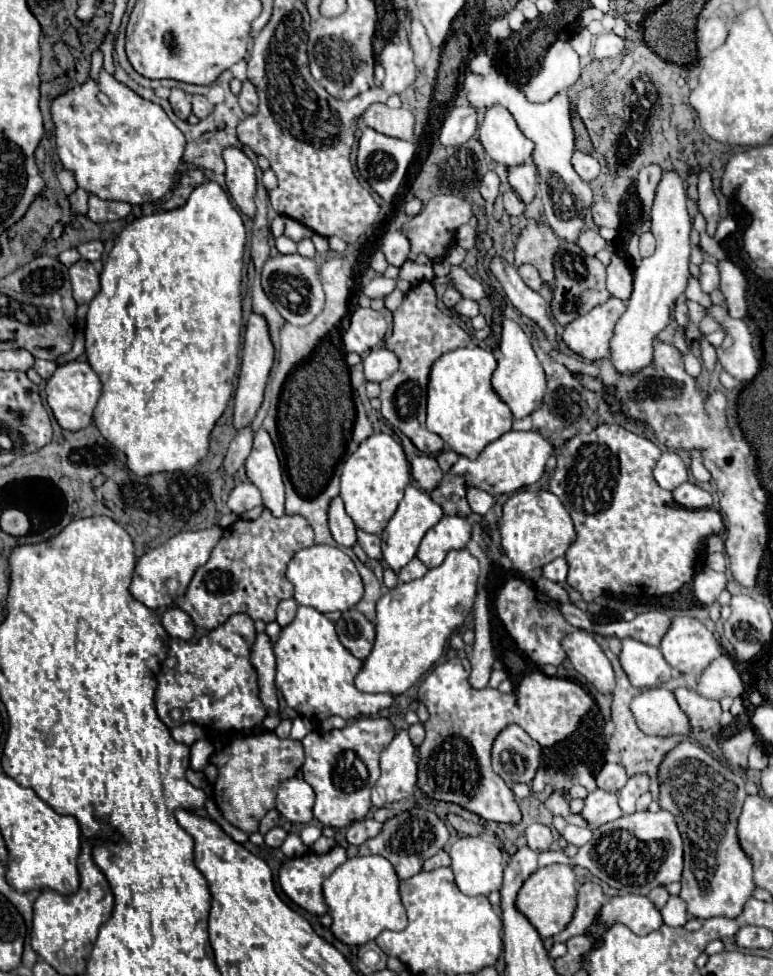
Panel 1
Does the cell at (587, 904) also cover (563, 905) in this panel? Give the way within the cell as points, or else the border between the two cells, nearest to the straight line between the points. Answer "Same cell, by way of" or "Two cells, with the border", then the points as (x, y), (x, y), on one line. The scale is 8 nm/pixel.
Two cells, with the border (543, 940), (545, 938), (553, 937), (554, 935), (561, 933), (568, 926), (568, 923), (572, 921), (572, 917), (577, 903), (577, 888), (579, 885)

